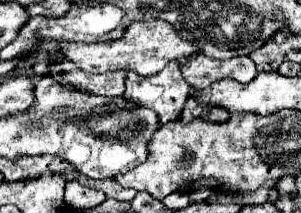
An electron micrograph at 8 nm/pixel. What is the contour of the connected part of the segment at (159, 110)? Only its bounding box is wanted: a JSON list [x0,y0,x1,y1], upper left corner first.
[125,66,191,124]

